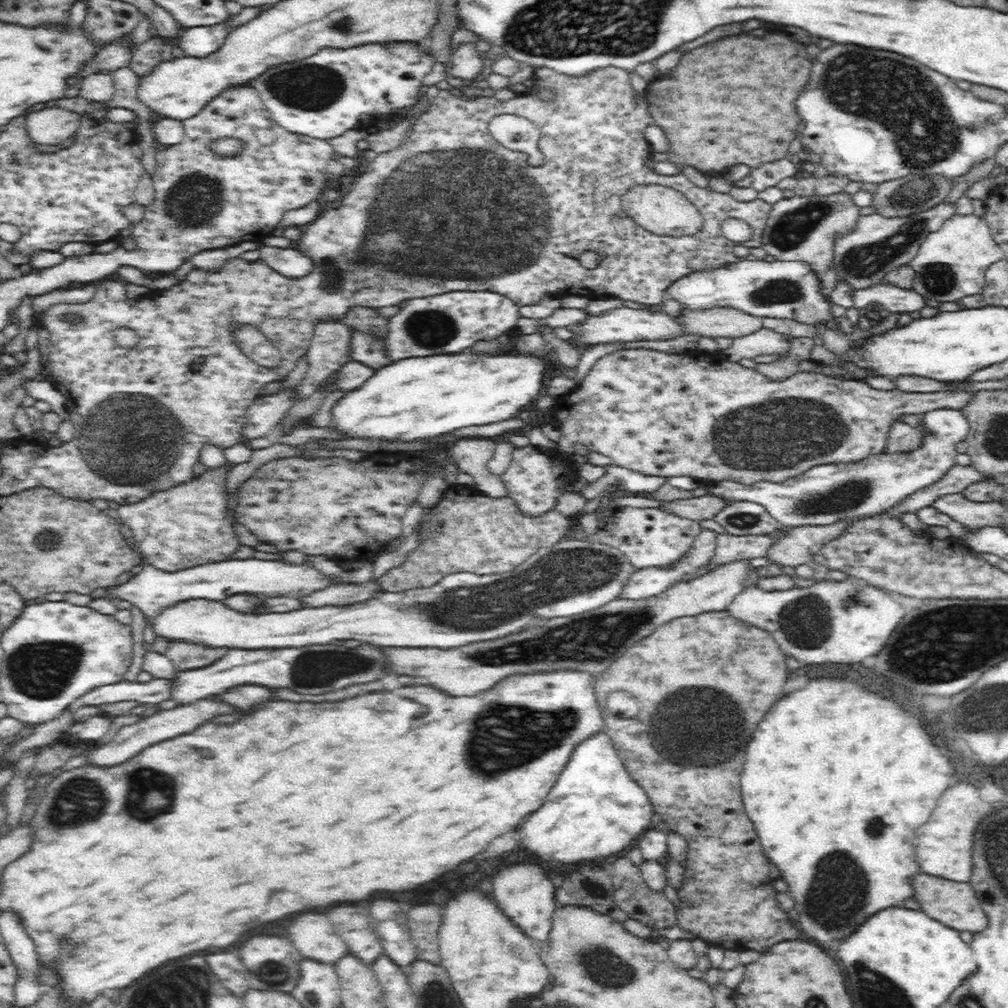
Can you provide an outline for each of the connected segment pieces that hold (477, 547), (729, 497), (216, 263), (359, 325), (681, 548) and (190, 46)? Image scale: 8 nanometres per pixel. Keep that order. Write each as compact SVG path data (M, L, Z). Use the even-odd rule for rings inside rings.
M450 484L444 498L433 508L429 508L429 521L422 521L414 529L419 537L417 547L407 554L402 563L383 572L378 582L383 583L383 592L405 592L418 588L427 588L437 584L443 576L456 572L471 572L478 576L502 574L516 570L526 559L541 549L555 546L568 534L570 523L574 519L566 517L555 508L547 510L542 516L526 516L518 502L506 497L489 497L477 491L474 485Z
M934 410L924 414L924 418L919 422L920 426L923 426L921 443L918 448L909 451L883 450L859 461L819 464L781 483L758 481L746 485L733 480L708 482L706 492L724 502L759 504L766 509L772 521L789 529L828 527L842 521L885 515L888 510L900 506L916 492L930 488L932 484L942 480L957 464L956 444L964 441L969 432L968 421L960 410Z
M258 240L258 242L242 242L242 244L228 246L228 248L223 249L206 250L192 256L190 262L192 262L193 268L200 272L216 274L216 272L224 270L228 260L238 258L246 251L257 250L258 247L264 244L263 240Z
M356 307L344 319L344 324L351 332L361 332L361 334L370 334L377 340L386 340L390 329L390 319L388 316L382 316L377 309L366 307Z
M611 506L598 516L596 542L616 548L629 557L630 563L639 569L670 567L690 550L692 542L701 534L698 521L682 519L662 512L656 507L636 508Z
M226 22L216 26L186 28L174 44L188 57L203 58L217 52L229 34Z

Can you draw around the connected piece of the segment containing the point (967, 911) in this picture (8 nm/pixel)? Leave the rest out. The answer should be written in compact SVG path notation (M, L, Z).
M918 874L913 881L916 901L929 917L960 932L978 934L988 928L988 917L970 882L960 883L927 874Z

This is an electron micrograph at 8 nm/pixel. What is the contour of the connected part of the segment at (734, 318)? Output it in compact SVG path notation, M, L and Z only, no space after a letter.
M714 308L714 310L690 311L681 310L681 315L677 320L684 325L686 334L694 334L702 336L706 334L712 338L720 336L720 338L736 338L744 336L763 328L760 317L754 317L744 314L738 310L731 310L731 308Z

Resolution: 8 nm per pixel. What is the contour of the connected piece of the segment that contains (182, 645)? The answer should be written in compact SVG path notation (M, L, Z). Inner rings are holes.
M170 642L164 655L172 660L178 672L186 672L206 668L221 660L227 652L227 648L208 648L185 642Z

